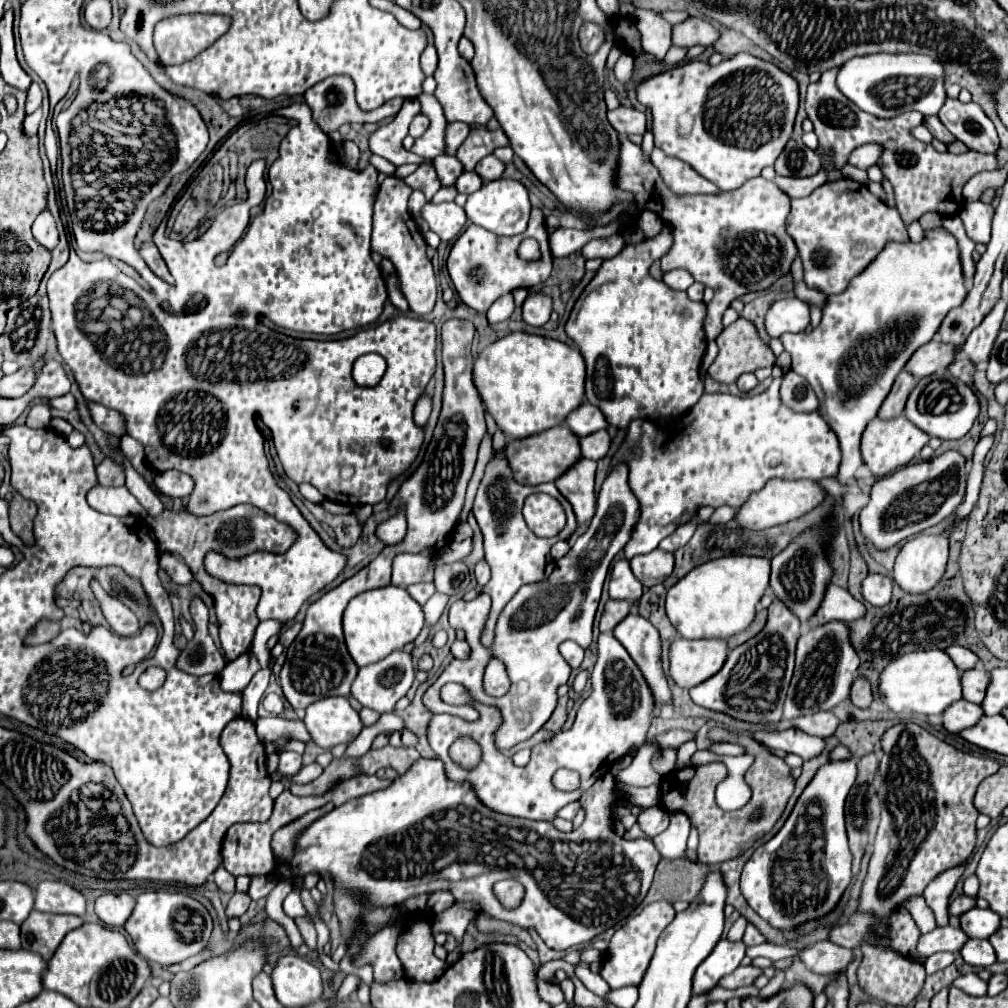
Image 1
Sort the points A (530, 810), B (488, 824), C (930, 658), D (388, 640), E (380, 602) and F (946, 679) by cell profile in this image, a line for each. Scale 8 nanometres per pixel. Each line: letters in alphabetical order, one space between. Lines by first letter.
A
B
C F
D E

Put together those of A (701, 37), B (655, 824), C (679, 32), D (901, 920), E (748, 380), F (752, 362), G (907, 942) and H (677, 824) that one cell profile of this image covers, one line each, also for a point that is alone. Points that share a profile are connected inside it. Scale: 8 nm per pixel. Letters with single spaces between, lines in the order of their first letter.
A C
B
D G
E
F
H

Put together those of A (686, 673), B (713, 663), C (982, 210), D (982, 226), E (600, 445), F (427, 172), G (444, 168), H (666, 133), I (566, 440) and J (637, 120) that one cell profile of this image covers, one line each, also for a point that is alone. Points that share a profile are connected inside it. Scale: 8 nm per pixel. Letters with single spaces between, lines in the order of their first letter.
A B
C D
E
F
G
H
I
J

